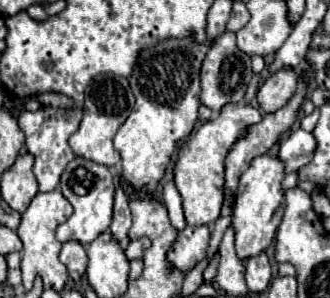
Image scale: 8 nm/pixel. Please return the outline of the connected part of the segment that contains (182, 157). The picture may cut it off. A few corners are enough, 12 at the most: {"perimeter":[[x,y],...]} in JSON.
{"perimeter":[[227,103],[183,141],[173,181],[189,225],[213,225],[223,163],[251,105]]}

